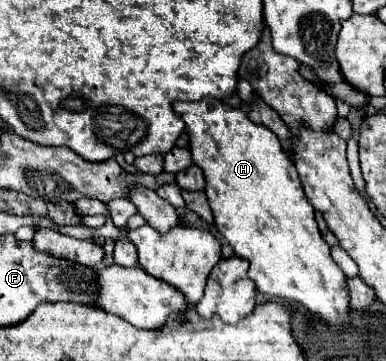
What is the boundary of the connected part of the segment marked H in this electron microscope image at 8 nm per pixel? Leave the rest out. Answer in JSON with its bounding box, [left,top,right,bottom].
[173,98,349,326]

